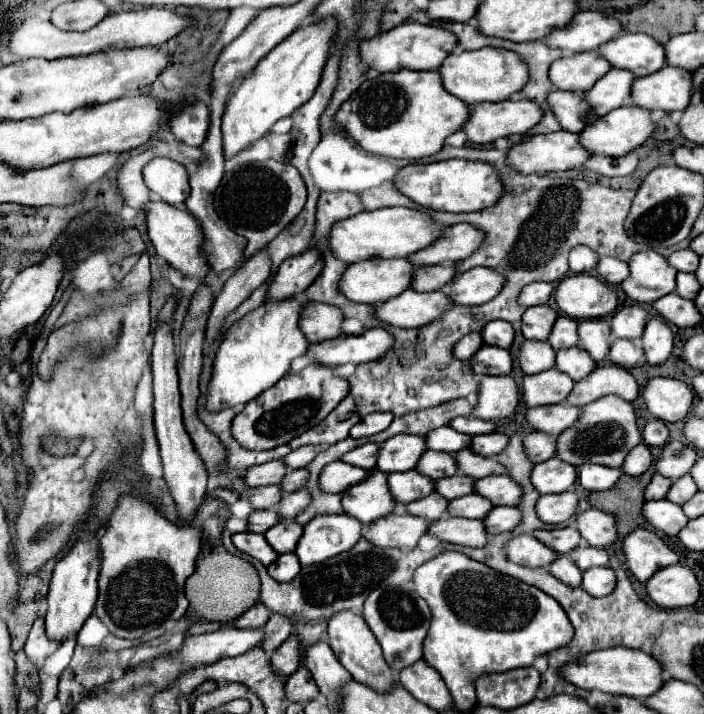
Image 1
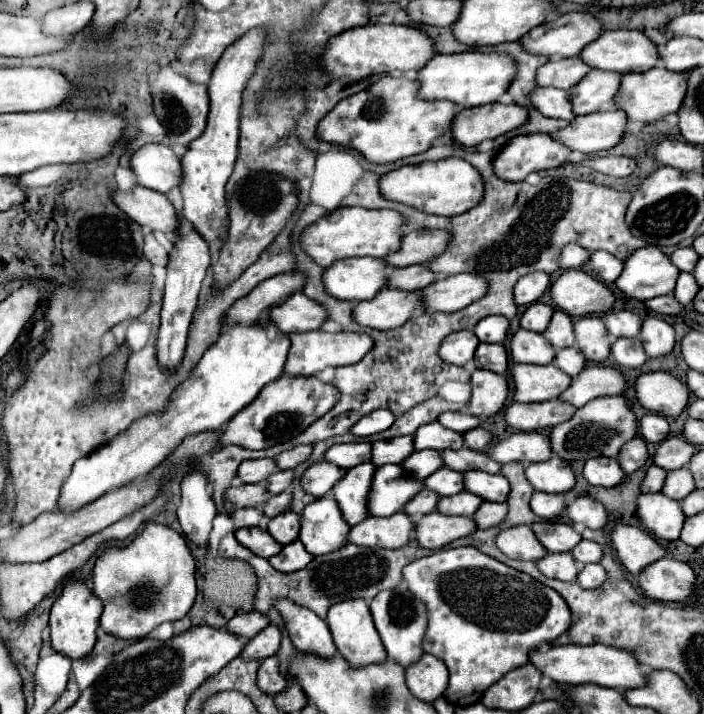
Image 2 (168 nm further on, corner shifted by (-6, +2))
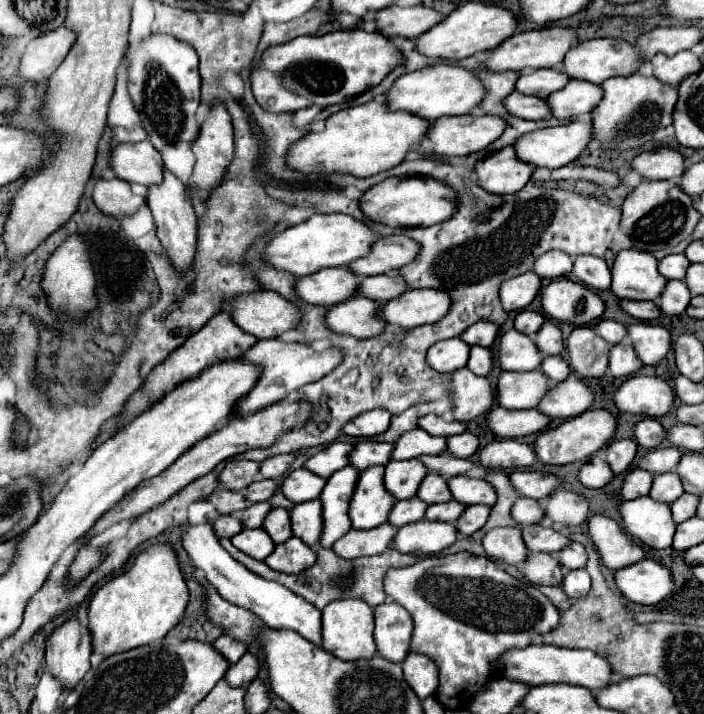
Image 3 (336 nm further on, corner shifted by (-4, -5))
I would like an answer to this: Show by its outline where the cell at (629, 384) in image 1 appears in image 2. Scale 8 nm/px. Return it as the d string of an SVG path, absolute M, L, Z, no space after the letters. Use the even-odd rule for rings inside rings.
M585 366L569 384L565 392L561 392L559 400L573 404L575 408L585 406L589 400L599 396L613 396L625 390L625 378L619 370L607 366Z

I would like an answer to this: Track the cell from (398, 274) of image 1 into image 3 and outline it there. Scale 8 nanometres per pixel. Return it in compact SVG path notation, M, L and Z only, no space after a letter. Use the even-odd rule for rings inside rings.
M331 267L315 275L299 277L295 283L297 295L313 305L333 307L355 297L359 291L359 277L349 267Z

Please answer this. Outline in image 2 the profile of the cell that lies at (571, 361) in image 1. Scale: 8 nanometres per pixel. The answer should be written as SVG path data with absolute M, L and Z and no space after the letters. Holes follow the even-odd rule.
M563 348L563 350L559 350L555 354L553 364L573 378L587 366L587 360L585 360L585 356L577 348Z

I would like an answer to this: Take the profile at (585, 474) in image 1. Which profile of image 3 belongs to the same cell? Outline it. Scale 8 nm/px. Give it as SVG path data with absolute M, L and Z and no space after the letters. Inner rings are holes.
M591 457L579 471L579 481L585 485L585 487L591 487L591 489L599 489L599 487L605 487L609 481L613 479L613 471L609 469L609 463L603 461L601 457Z

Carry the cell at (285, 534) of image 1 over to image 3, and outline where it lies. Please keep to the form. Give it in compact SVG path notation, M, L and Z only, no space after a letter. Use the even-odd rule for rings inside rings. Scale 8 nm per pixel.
M275 507L275 509L267 515L267 519L265 519L265 523L263 523L263 529L269 533L269 537L273 539L275 545L281 545L281 543L285 543L287 539L293 537L289 513L287 513L285 509L281 509L281 507Z

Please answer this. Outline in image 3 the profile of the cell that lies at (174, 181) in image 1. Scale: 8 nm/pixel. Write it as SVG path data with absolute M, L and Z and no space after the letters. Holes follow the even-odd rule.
M149 141L117 145L111 153L111 169L127 183L151 187L163 181L163 157Z

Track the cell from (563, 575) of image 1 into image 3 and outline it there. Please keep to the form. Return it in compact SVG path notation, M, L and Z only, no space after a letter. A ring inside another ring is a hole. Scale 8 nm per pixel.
M531 553L521 571L533 585L561 585L565 577L559 559L547 553Z

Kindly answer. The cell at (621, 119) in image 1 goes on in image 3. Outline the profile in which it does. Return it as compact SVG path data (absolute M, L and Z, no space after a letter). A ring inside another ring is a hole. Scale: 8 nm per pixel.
M571 121L569 125L537 129L533 133L527 133L527 135L519 137L517 143L515 143L515 151L517 151L519 159L531 161L535 167L557 169L557 167L563 167L563 165L575 161L587 149L587 145L589 145L591 139L593 139L593 127L591 127L591 123Z

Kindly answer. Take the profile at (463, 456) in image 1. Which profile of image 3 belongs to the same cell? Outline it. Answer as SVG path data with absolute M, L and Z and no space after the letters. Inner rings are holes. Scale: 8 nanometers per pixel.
M451 453L421 455L419 459L425 463L425 467L427 467L431 473L439 473L439 475L443 475L445 479L451 479L451 477L457 477L457 475L465 475L467 471L479 467L479 465L473 463L471 459L457 459L457 457L451 455Z

